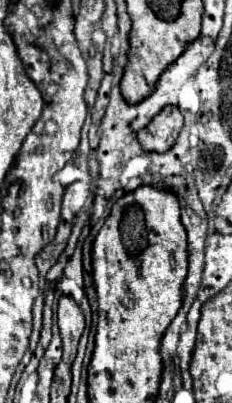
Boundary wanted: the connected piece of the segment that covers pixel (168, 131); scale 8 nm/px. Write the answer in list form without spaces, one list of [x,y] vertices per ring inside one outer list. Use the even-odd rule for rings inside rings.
[[[164,106],[146,128],[138,132],[138,142],[146,152],[166,152],[178,138],[184,116],[176,106]]]

